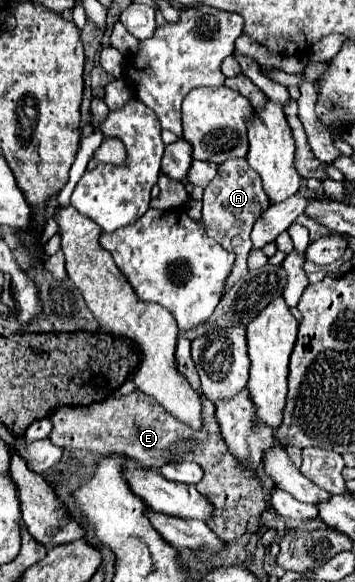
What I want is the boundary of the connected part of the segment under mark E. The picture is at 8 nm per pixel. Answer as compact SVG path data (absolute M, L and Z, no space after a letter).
M179 337L177 341L177 371L189 381L195 393L201 395L201 419L203 427L199 431L189 429L189 425L177 421L173 415L165 413L157 401L141 391L133 391L127 397L109 397L103 403L93 403L89 407L59 407L49 417L53 421L51 443L63 447L67 451L87 449L99 455L125 455L137 459L143 467L161 469L165 463L177 461L195 461L205 471L201 483L197 483L197 491L209 499L215 509L215 517L209 523L209 529L223 537L225 543L237 541L243 537L247 523L251 517L263 515L271 503L263 495L263 485L259 477L249 477L249 473L241 473L237 469L237 461L233 461L233 453L229 453L225 439L221 437L221 427L217 425L215 405L201 393L199 375L191 361L191 341Z

